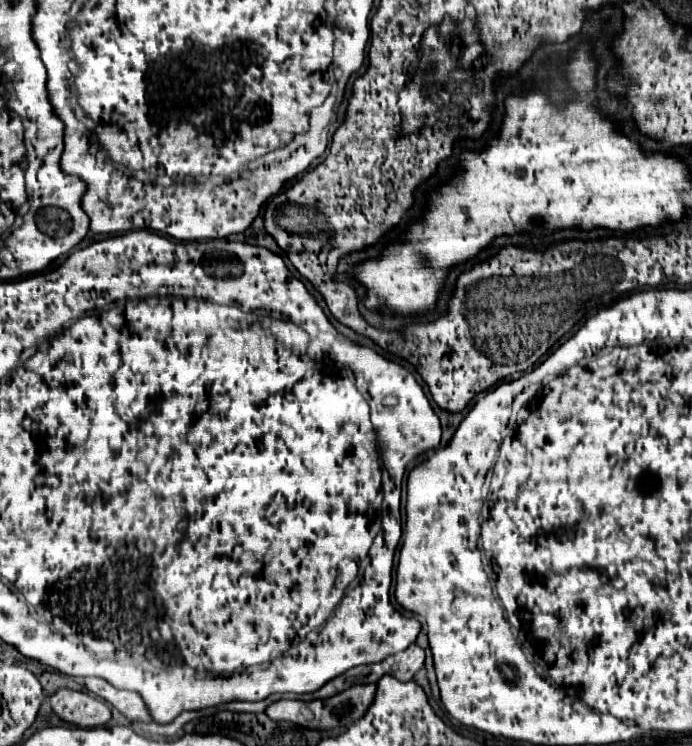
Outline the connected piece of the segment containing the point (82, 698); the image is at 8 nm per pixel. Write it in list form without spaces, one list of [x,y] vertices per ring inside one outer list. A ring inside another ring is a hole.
[[[60,689],[50,697],[50,705],[62,721],[76,727],[96,727],[110,721],[110,709],[82,691]]]

